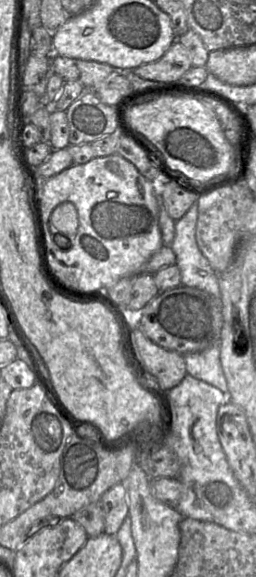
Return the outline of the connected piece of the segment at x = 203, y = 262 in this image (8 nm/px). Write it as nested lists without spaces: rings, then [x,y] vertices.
[[[197,199],[189,210],[175,221],[175,235],[171,248],[180,270],[181,285],[200,289],[215,298],[220,298],[218,275],[200,251],[196,241],[198,219]]]

